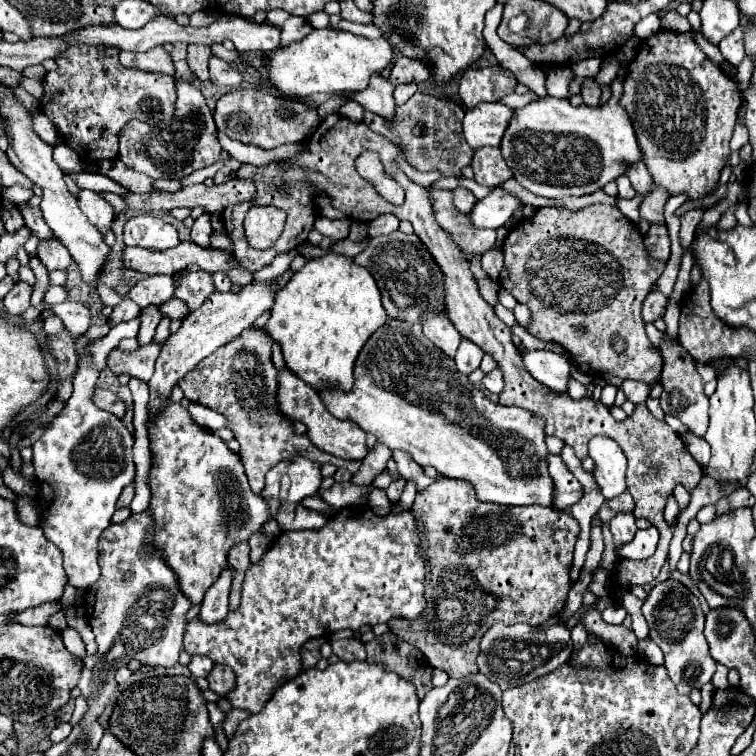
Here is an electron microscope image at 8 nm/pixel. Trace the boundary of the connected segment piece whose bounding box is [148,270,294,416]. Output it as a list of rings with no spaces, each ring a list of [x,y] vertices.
[[[286,270],[282,276],[268,280],[268,282],[252,280],[246,286],[242,286],[238,292],[226,292],[226,294],[214,292],[212,296],[208,296],[208,300],[204,300],[204,304],[198,310],[194,310],[186,320],[182,320],[182,326],[178,328],[178,332],[170,334],[168,340],[164,342],[164,346],[158,354],[156,366],[154,366],[154,374],[148,380],[148,388],[150,388],[148,412],[150,412],[150,416],[156,416],[156,412],[162,412],[168,406],[172,388],[186,376],[188,370],[192,370],[200,360],[210,356],[220,346],[224,346],[230,340],[234,340],[236,336],[240,336],[246,328],[252,326],[252,322],[258,316],[262,316],[266,310],[270,310],[274,306],[276,292],[286,286],[286,282],[292,278],[292,274],[294,274],[292,270]]]

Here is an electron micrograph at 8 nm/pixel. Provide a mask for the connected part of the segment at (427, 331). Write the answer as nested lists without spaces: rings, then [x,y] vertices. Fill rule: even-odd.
[[[424,312],[424,316],[420,316],[420,324],[424,336],[430,342],[434,342],[448,356],[456,354],[462,336],[456,332],[456,328],[450,324],[446,316],[440,316],[440,312]]]

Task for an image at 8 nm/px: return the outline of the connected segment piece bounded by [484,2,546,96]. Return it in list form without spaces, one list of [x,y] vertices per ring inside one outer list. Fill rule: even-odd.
[[[498,2],[488,14],[486,14],[486,28],[484,28],[484,38],[486,38],[486,44],[490,48],[490,52],[496,56],[496,60],[500,62],[500,66],[504,66],[506,70],[510,70],[516,80],[520,84],[526,84],[532,92],[536,92],[538,96],[546,96],[546,88],[544,88],[544,82],[546,82],[546,76],[544,72],[534,66],[522,52],[514,50],[510,44],[502,42],[494,30],[494,26],[500,24],[500,18],[502,18],[502,4]]]

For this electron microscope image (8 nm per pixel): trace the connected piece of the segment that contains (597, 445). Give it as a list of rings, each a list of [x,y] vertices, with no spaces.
[[[594,436],[588,442],[588,456],[594,460],[592,476],[604,498],[614,498],[626,490],[626,456],[608,436]]]

